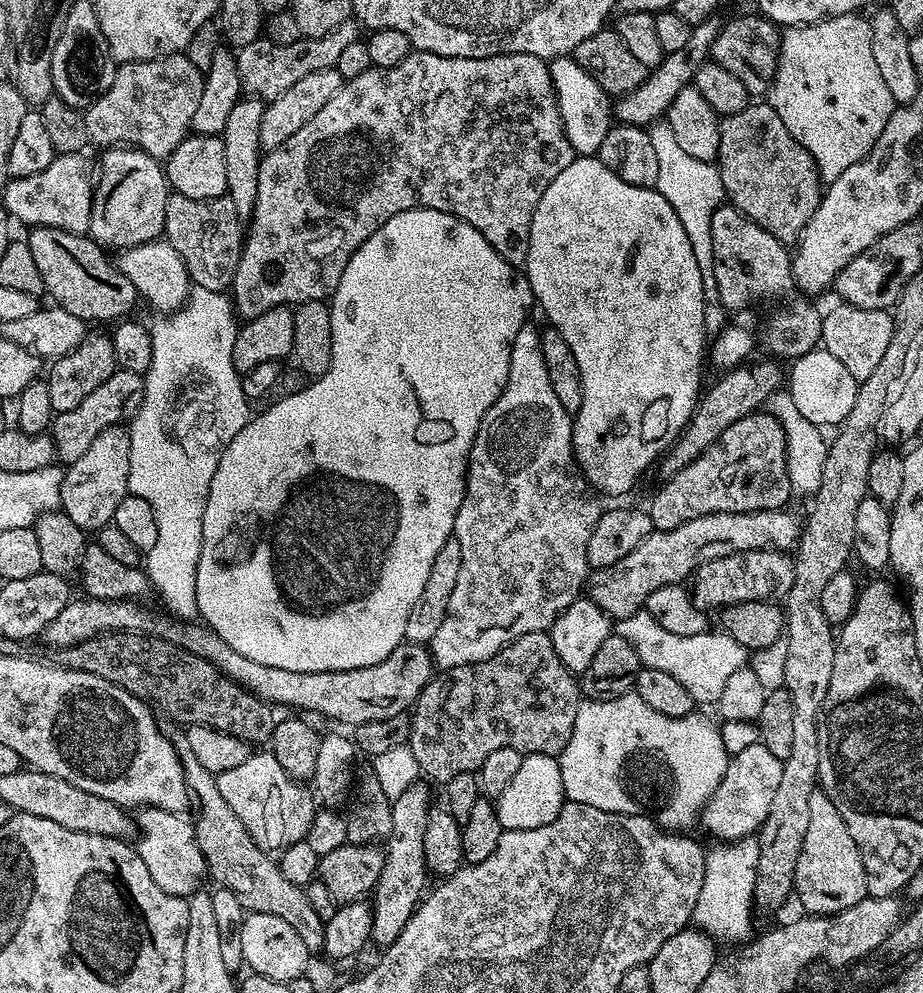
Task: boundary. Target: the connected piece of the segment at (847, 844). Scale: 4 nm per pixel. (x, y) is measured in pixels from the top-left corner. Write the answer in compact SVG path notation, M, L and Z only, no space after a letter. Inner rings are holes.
M822 790L810 794L810 822L806 825L806 838L802 838L802 854L798 854L798 866L794 870L794 896L800 899L805 913L814 916L836 916L842 910L850 910L850 906L858 906L868 896L866 886L866 870L862 866L862 854L858 854L858 846L842 814L838 814L834 802Z

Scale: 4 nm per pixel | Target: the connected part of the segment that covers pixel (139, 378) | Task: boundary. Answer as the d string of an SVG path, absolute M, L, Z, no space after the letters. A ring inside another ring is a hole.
M117 367L116 372L110 374L110 378L106 378L106 382L102 382L102 386L98 386L98 390L86 394L86 398L82 398L82 402L78 402L78 406L74 406L74 410L55 413L50 435L56 447L56 460L64 466L78 462L78 458L82 458L82 454L86 454L90 442L94 442L94 438L98 438L98 434L102 434L102 430L115 428L131 421L142 406L143 397L143 375L134 370Z

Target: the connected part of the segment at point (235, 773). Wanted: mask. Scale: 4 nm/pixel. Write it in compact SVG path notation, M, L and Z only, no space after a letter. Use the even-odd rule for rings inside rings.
M268 750L257 751L234 770L217 775L216 781L222 798L230 802L230 810L242 818L242 826L250 830L254 842L269 854L279 854L294 842L305 839L318 811L313 793L301 781L292 780Z

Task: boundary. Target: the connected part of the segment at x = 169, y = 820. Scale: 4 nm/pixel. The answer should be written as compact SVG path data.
M141 807L134 819L138 829L138 851L142 862L146 862L146 870L150 870L150 878L166 894L189 897L201 887L206 880L208 867L202 858L202 850L198 850L196 841L196 825L185 813L171 812L161 808Z

